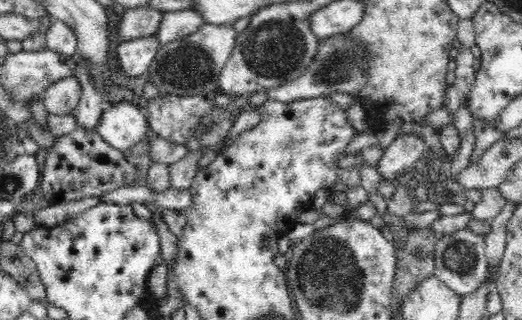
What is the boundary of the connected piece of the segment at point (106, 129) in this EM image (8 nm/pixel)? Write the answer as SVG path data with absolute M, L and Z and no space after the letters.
M121 102L113 104L103 113L95 131L111 147L123 152L143 141L150 128L135 105Z

